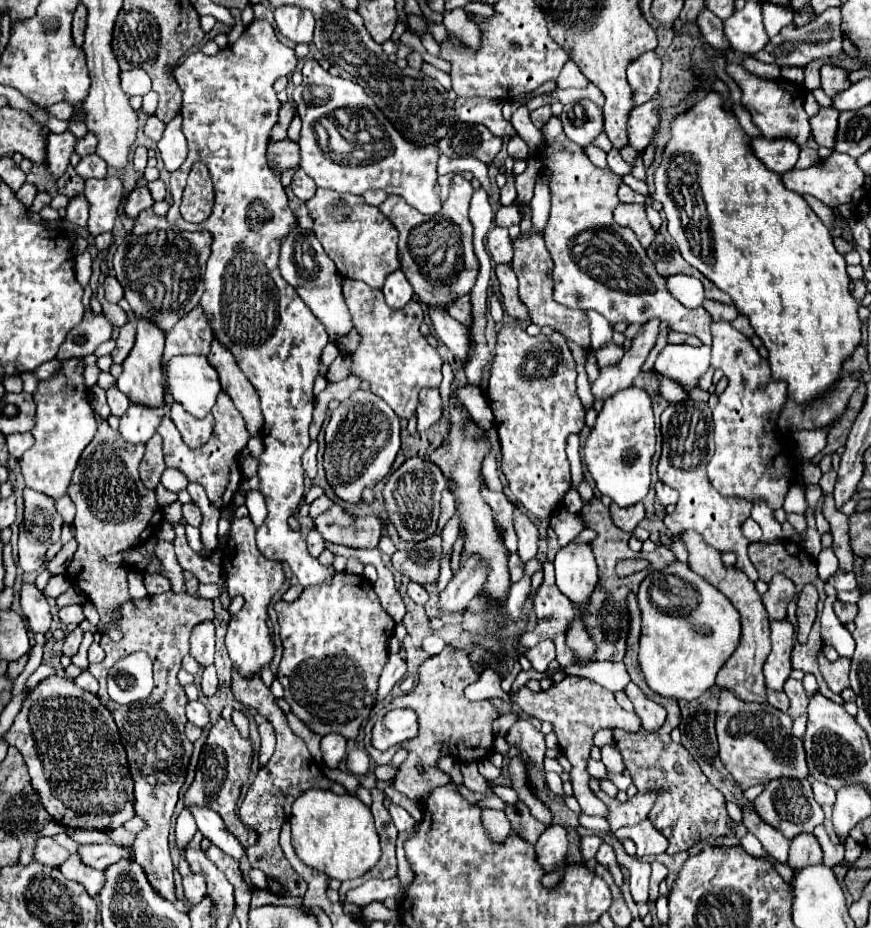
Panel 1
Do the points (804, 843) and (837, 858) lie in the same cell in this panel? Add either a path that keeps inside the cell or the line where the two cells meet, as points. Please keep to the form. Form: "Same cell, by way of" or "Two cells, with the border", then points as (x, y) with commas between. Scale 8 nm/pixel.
Two cells, with the border (813, 833), (815, 835), (815, 838), (817, 838), (817, 840), (819, 841), (819, 844), (821, 845), (821, 850), (823, 851), (822, 863)

